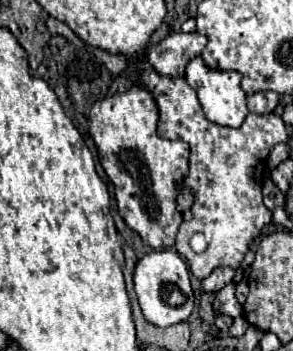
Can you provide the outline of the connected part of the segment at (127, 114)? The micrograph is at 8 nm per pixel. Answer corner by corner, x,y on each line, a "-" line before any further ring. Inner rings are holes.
134,84
124,94
116,94
112,98
104,98
94,104
94,110
90,110
90,126
88,132
96,144
98,160
114,184
114,198
118,204
118,212
124,218
124,222
136,230
146,244
152,248
172,248
178,226
182,224
182,214
176,210
176,182
180,182
188,174
188,156
190,148
184,142
178,140
164,140
156,134
158,124
158,106
148,90

